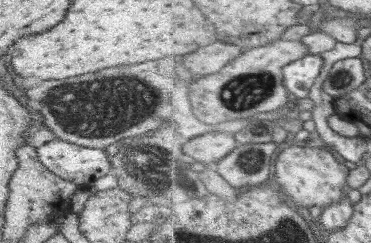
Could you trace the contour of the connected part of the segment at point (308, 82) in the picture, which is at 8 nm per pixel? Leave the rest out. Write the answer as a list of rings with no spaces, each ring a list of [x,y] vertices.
[[[306,54],[283,68],[285,87],[296,98],[306,98],[321,76],[325,60],[320,54]]]

